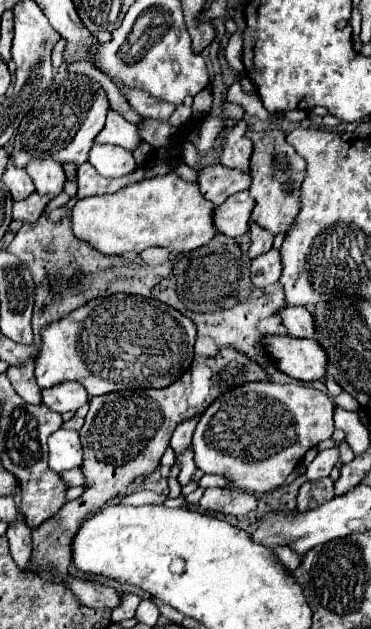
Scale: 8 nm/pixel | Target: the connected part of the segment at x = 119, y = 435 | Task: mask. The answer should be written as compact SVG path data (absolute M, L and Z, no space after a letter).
M221 349L221 353L209 359L195 357L185 375L165 389L149 387L93 397L85 425L81 427L81 443L85 451L81 469L87 479L87 489L79 499L65 503L51 519L33 529L31 567L39 569L39 575L45 579L55 579L57 575L65 579L71 565L71 539L77 527L87 517L97 513L105 501L125 493L129 485L133 485L137 479L145 479L157 469L173 429L181 421L201 415L225 391L249 381L265 379L265 371L255 361L245 359L245 355L237 353L235 349Z

